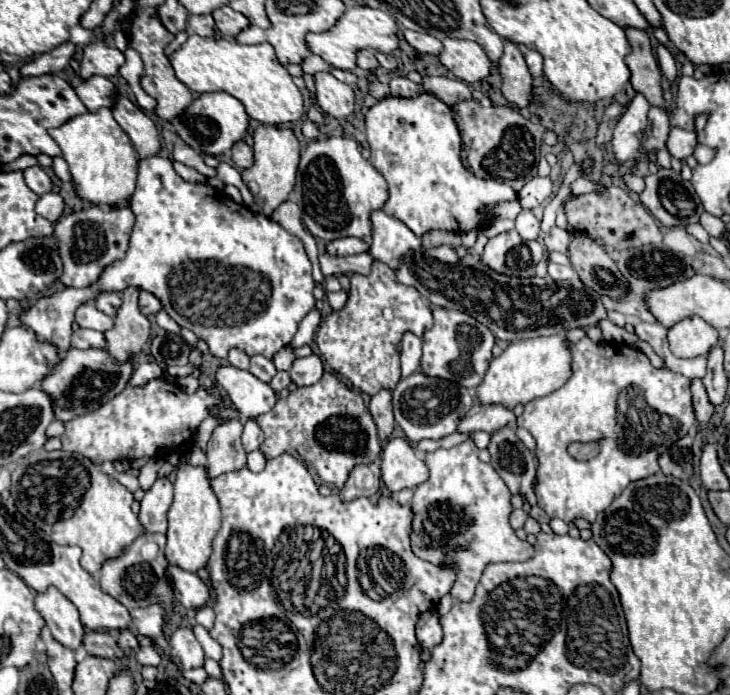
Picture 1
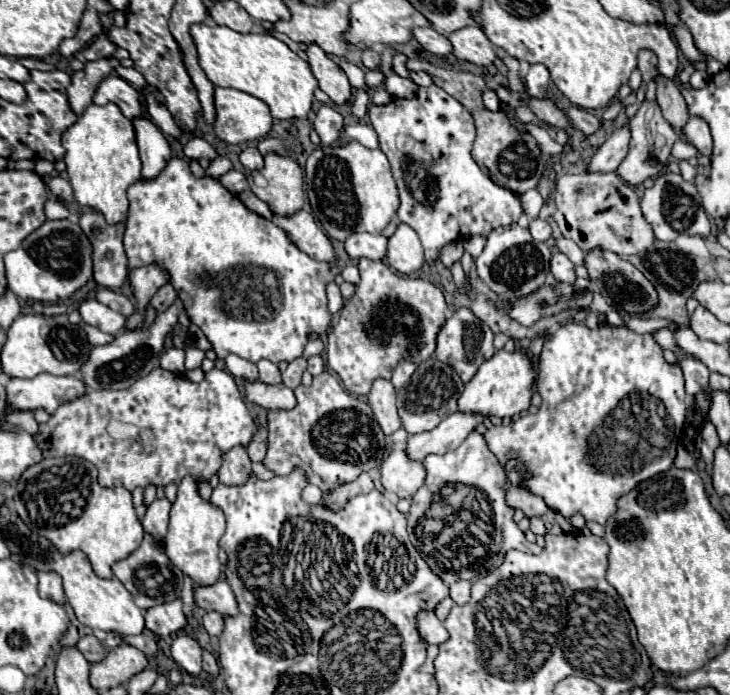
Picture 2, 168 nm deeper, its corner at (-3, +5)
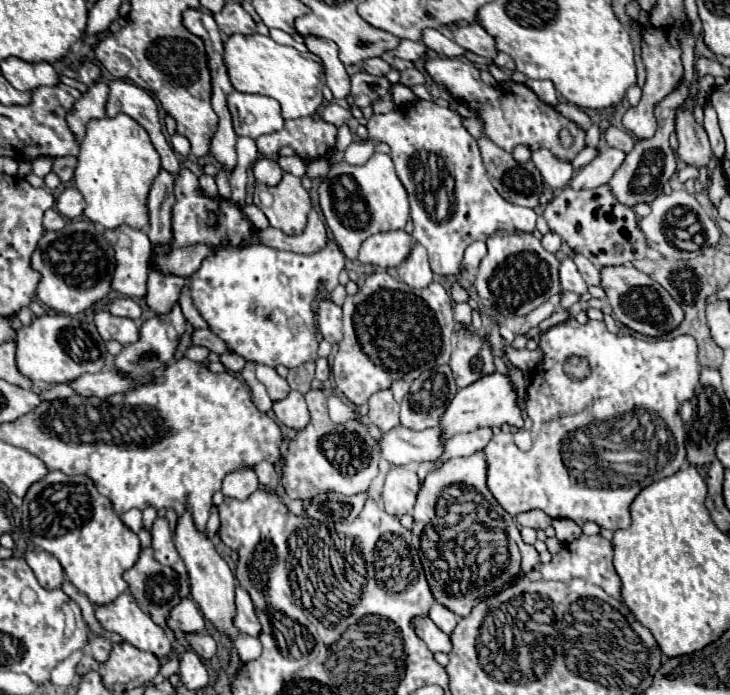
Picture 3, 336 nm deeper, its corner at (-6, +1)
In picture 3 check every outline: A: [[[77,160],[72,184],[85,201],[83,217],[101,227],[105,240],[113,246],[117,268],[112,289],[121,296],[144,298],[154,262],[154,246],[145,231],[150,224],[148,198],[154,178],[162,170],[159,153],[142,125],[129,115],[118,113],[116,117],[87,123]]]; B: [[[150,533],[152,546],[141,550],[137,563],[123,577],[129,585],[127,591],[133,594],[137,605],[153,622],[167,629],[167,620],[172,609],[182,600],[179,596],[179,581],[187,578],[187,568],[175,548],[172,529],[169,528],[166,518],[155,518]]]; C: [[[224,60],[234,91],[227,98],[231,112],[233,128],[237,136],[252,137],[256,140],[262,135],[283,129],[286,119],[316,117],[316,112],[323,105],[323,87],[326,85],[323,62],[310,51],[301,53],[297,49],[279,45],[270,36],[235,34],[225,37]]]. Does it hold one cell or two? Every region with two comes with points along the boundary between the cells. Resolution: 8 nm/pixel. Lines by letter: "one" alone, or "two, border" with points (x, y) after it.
A: two, border (103, 230), (115, 228), (121, 224), (128, 224), (132, 228), (144, 230)
B: two, border (152, 546), (153, 557), (158, 562), (172, 568), (181, 578)
C: two, border (234, 90), (272, 96), (278, 102), (281, 115), (285, 119)

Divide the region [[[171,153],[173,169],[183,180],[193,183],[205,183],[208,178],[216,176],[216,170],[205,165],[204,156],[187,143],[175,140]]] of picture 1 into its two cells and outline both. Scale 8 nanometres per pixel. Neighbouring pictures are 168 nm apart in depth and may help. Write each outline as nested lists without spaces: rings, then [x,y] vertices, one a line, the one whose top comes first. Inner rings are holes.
[[[175,140],[173,142],[174,149],[171,153],[172,161],[182,162],[191,168],[195,168],[198,172],[201,172],[204,176],[211,178],[216,176],[216,170],[212,169],[210,166],[205,165],[203,161],[204,156],[200,152],[195,151],[187,143]]]
[[[172,161],[172,163],[175,172],[177,172],[183,180],[187,180],[187,182],[205,183],[208,179],[208,177],[201,174],[201,172],[195,170],[195,168],[186,166],[186,164],[183,164],[182,162]]]

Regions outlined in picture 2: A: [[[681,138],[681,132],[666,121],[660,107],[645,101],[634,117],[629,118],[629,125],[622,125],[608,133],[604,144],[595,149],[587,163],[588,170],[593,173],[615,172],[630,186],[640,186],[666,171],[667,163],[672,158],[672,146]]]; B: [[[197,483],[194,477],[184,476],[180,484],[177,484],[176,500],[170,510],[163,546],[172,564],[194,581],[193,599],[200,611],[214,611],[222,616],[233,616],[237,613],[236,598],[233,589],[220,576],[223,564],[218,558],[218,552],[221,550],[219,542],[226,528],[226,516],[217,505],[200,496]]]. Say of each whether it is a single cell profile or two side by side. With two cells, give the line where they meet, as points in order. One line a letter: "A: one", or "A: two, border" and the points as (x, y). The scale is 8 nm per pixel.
A: two, border (629, 125), (630, 143), (625, 156), (615, 172)
B: two, border (221, 579), (219, 578), (211, 584), (194, 584)

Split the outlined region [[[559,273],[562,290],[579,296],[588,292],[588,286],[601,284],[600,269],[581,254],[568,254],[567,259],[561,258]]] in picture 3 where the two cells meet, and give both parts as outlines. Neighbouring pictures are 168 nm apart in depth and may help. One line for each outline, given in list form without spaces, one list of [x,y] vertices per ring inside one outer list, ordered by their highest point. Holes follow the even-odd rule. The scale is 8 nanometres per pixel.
[[[568,254],[567,259],[561,258],[559,273],[562,290],[579,294],[579,296],[588,292],[588,285],[585,284],[577,266],[574,265],[571,255]]]
[[[573,254],[571,258],[574,261],[574,265],[581,272],[581,276],[583,276],[586,285],[599,286],[601,284],[600,269],[597,269],[587,257],[581,254]]]

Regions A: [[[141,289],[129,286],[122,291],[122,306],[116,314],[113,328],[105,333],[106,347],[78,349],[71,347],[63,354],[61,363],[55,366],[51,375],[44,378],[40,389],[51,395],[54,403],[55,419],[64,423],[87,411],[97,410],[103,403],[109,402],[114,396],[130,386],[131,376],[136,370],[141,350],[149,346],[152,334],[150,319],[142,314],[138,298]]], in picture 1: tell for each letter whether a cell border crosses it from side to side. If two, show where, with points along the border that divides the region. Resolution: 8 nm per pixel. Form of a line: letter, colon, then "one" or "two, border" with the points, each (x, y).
A: two, border (106, 347), (109, 353), (120, 362), (123, 362), (129, 356), (135, 359)

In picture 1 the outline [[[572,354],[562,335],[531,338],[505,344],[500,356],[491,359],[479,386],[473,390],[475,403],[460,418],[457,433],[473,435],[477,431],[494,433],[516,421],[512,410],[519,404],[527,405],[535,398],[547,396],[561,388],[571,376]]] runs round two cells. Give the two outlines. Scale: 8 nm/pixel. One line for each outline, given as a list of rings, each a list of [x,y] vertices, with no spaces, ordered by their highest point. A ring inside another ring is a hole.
[[[562,335],[531,338],[505,344],[500,356],[491,359],[479,386],[473,390],[475,402],[500,405],[514,410],[519,404],[527,405],[535,398],[547,396],[561,388],[571,376],[572,354]]]
[[[475,402],[471,410],[460,418],[456,427],[457,433],[473,435],[477,431],[494,433],[516,421],[516,415],[512,410],[504,409],[500,405],[483,405]]]

